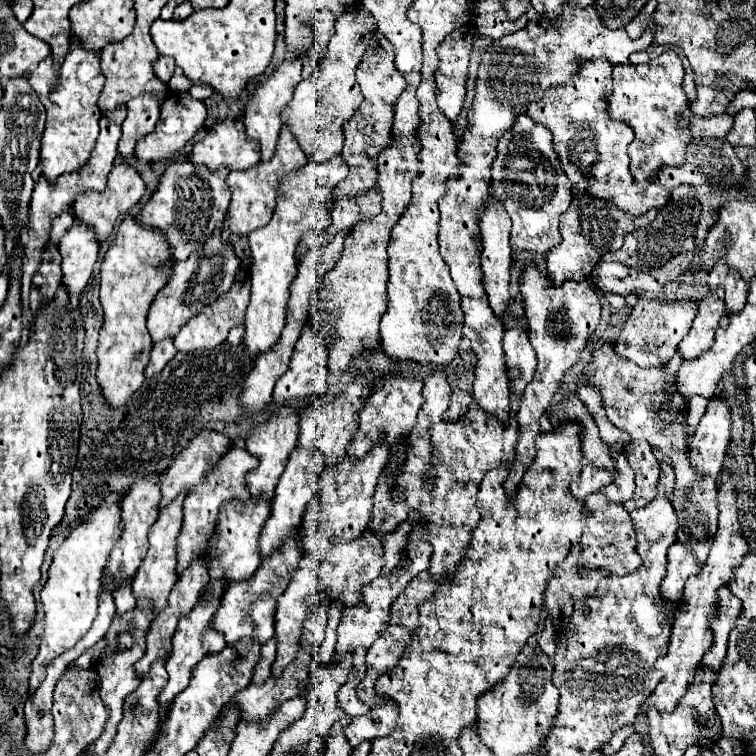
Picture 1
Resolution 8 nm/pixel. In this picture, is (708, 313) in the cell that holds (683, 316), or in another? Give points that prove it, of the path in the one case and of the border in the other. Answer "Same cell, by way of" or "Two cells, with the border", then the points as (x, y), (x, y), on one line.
Two cells, with the border (679, 349), (678, 346), (689, 334), (693, 319), (697, 316), (698, 302)

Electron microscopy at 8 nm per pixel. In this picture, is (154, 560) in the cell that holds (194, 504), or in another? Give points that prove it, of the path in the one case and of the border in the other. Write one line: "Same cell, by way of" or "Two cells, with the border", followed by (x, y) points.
Two cells, with the border (178, 574), (176, 572), (176, 568), (178, 565), (178, 536), (181, 534), (182, 529), (183, 503), (185, 502), (185, 499), (188, 497), (188, 493)

